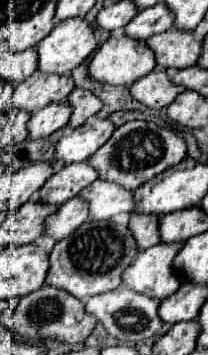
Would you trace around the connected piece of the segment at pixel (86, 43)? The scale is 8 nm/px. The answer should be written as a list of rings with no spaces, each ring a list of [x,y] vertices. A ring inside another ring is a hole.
[[[84,19],[60,21],[48,37],[38,43],[38,69],[44,73],[70,75],[74,67],[98,47],[92,27]]]

